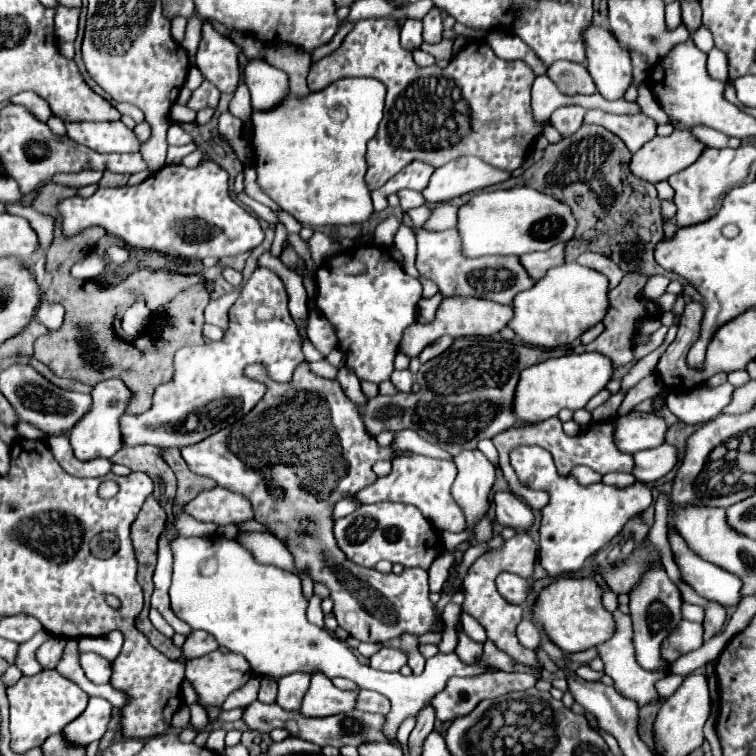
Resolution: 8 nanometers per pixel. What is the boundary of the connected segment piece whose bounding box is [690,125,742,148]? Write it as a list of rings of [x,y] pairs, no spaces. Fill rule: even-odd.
[[[696,125],[696,127],[690,127],[692,135],[696,135],[696,139],[700,139],[706,147],[730,147],[736,148],[742,141],[736,139],[736,137],[726,137],[724,133],[718,133],[710,127],[704,127],[704,125]]]

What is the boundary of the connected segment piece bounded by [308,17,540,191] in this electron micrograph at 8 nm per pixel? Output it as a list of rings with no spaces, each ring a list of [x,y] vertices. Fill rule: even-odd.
[[[382,17],[382,19],[364,19],[360,21],[360,27],[356,25],[342,45],[314,63],[308,73],[308,89],[312,93],[326,89],[336,79],[344,77],[374,77],[380,79],[386,89],[386,109],[384,117],[380,121],[378,133],[368,141],[366,151],[366,185],[370,191],[382,187],[392,175],[396,175],[404,165],[408,165],[414,159],[426,161],[432,167],[440,167],[452,159],[474,155],[486,161],[488,165],[494,165],[502,171],[514,171],[520,167],[522,159],[528,151],[532,151],[532,143],[536,135],[540,133],[540,127],[536,127],[532,109],[530,109],[530,91],[532,83],[536,79],[534,71],[520,59],[516,61],[504,61],[494,55],[494,51],[488,47],[488,43],[472,41],[462,47],[458,57],[448,63],[448,67],[418,67],[412,59],[412,53],[400,45],[400,27],[396,19]]]

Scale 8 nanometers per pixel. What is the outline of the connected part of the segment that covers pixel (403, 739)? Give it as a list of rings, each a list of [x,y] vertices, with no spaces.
[[[404,719],[404,723],[398,727],[398,733],[396,733],[396,739],[402,743],[402,749],[406,751],[406,747],[408,747],[408,735],[410,735],[410,731],[414,729],[414,723],[416,721],[410,721],[410,719]]]

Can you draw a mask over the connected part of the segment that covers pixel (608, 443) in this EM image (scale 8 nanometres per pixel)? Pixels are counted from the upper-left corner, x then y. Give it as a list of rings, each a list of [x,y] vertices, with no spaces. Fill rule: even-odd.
[[[552,417],[552,419],[546,419],[546,421],[536,423],[536,425],[522,423],[518,429],[508,429],[508,431],[496,435],[492,441],[494,441],[494,445],[496,445],[498,453],[500,453],[500,469],[502,469],[504,477],[506,477],[506,481],[508,481],[510,491],[512,491],[514,495],[518,495],[523,501],[526,501],[526,503],[528,503],[532,509],[536,509],[536,511],[542,509],[542,507],[548,503],[548,493],[546,493],[546,491],[532,491],[532,489],[524,487],[524,485],[518,481],[518,477],[516,477],[516,473],[514,473],[510,461],[508,461],[508,453],[510,453],[512,447],[518,447],[518,445],[540,445],[540,447],[544,447],[544,449],[550,449],[550,453],[552,453],[552,457],[554,457],[554,463],[556,463],[556,469],[558,469],[560,475],[568,475],[574,465],[588,465],[590,469],[594,469],[594,471],[598,471],[598,473],[602,473],[602,475],[606,475],[606,473],[610,473],[610,471],[626,471],[626,473],[630,473],[632,467],[634,467],[632,455],[620,453],[620,451],[614,447],[614,443],[612,443],[612,421],[596,423],[596,425],[592,425],[586,433],[580,433],[580,435],[576,435],[576,437],[568,437],[568,435],[562,431],[562,421],[560,421],[558,417]]]

